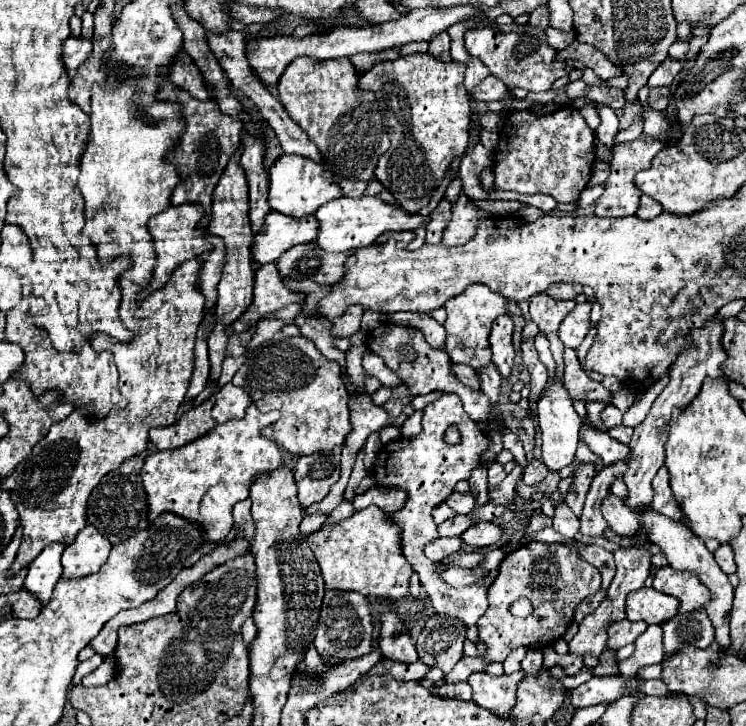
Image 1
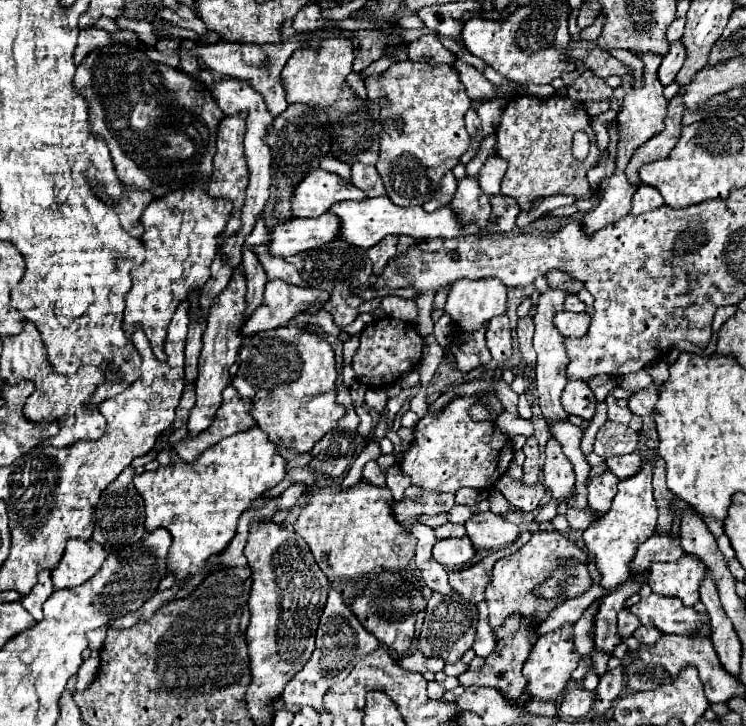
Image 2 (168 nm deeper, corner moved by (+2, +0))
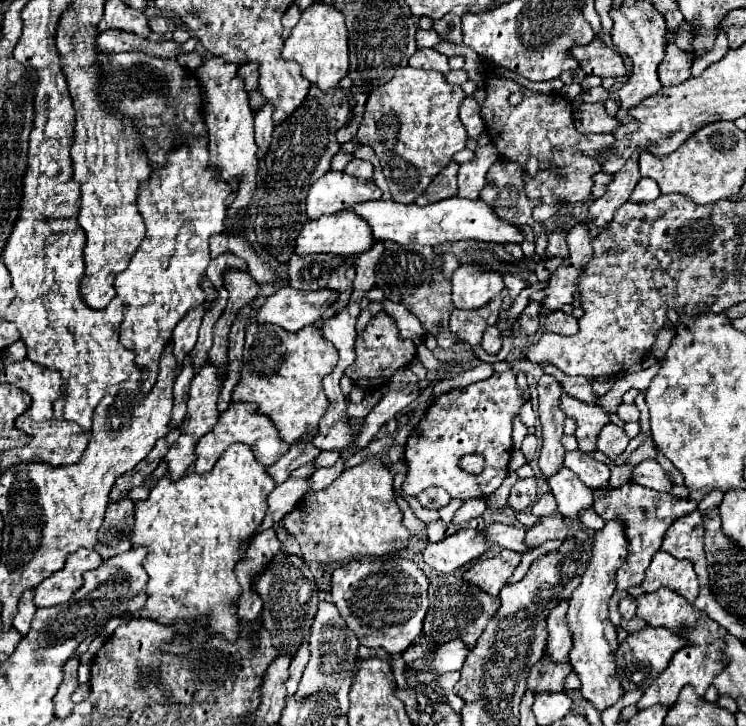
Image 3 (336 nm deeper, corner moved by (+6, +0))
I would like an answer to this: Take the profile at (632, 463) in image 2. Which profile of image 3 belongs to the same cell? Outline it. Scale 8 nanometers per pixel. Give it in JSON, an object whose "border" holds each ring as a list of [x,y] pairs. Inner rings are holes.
{"border":[[[655,459],[641,461],[635,467],[631,481],[639,483],[643,487],[655,489],[655,491],[671,491],[671,487],[673,487],[673,481],[669,479],[669,475],[665,473],[665,469]]]}

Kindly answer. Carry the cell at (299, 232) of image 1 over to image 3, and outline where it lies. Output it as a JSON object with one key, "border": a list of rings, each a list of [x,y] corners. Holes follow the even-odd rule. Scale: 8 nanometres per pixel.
{"border":[[[341,211],[335,215],[325,215],[315,221],[307,221],[297,237],[297,255],[309,255],[309,253],[329,253],[329,255],[361,255],[369,251],[375,245],[373,233],[369,229],[369,223],[365,223],[361,217],[357,217],[353,211]]]}

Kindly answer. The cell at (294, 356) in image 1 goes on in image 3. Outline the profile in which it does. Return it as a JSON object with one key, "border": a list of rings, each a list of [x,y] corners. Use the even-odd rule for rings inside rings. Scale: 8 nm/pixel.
{"border":[[[253,323],[247,327],[241,381],[235,385],[231,401],[257,403],[259,413],[267,415],[277,425],[281,439],[289,445],[315,437],[319,421],[329,409],[323,379],[335,369],[337,357],[337,349],[321,337],[315,325],[299,333],[289,333],[277,325]]]}

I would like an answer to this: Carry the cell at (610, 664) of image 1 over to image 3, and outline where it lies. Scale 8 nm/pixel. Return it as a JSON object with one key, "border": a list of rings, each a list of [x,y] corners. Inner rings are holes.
{"border":[[[627,481],[625,485],[613,489],[609,495],[605,495],[593,503],[595,513],[603,521],[613,521],[613,517],[621,517],[625,521],[625,537],[629,537],[629,557],[625,559],[625,565],[621,565],[621,569],[617,569],[615,579],[617,579],[619,589],[629,589],[629,587],[641,585],[645,569],[649,567],[651,557],[659,551],[669,525],[675,519],[695,511],[697,505],[699,505],[699,501],[695,501],[695,499],[681,499],[671,493],[659,493],[653,489],[645,489],[643,485],[637,485],[633,481]]]}

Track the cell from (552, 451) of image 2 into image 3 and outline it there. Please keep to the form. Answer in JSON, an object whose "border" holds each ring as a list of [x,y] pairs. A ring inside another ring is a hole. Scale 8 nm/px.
{"border":[[[565,467],[549,479],[549,487],[557,499],[557,509],[563,517],[579,521],[579,513],[585,509],[591,509],[593,505],[595,491],[587,489],[587,485],[579,481],[575,473]]]}

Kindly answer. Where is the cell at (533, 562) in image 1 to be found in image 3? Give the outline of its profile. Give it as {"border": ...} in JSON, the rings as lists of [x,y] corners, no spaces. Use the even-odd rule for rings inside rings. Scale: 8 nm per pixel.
{"border":[[[561,513],[539,517],[539,521],[527,531],[527,543],[529,545],[541,545],[549,539],[567,539],[569,527],[565,525],[565,517]]]}

